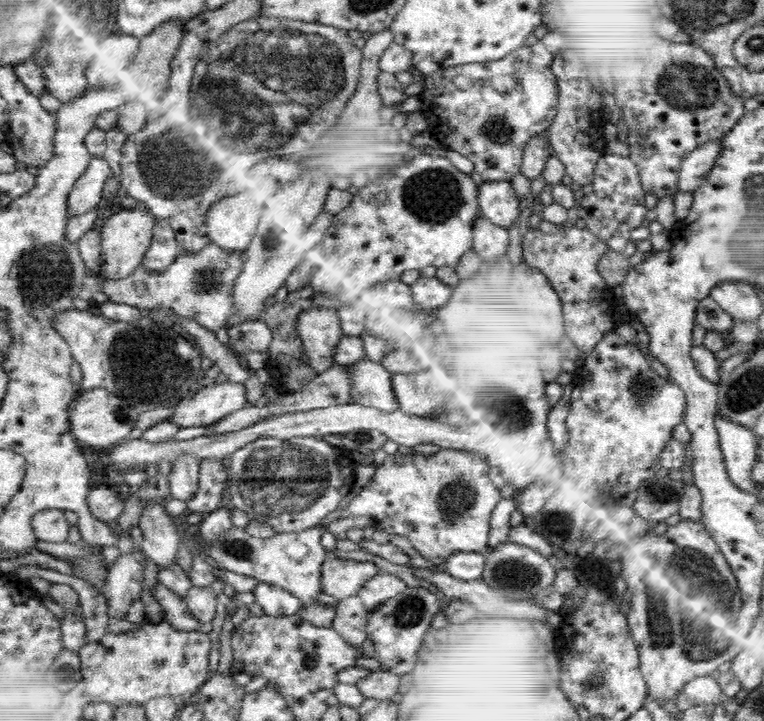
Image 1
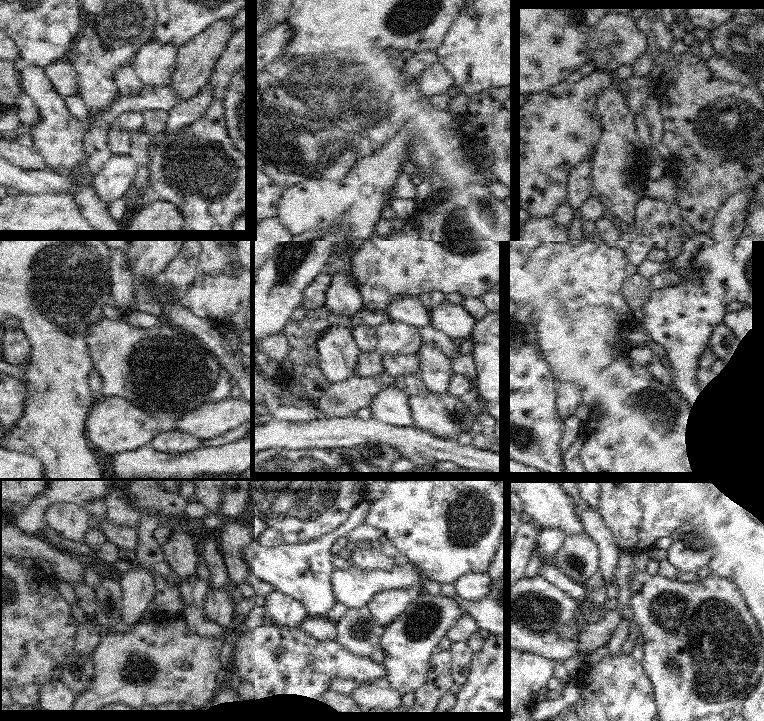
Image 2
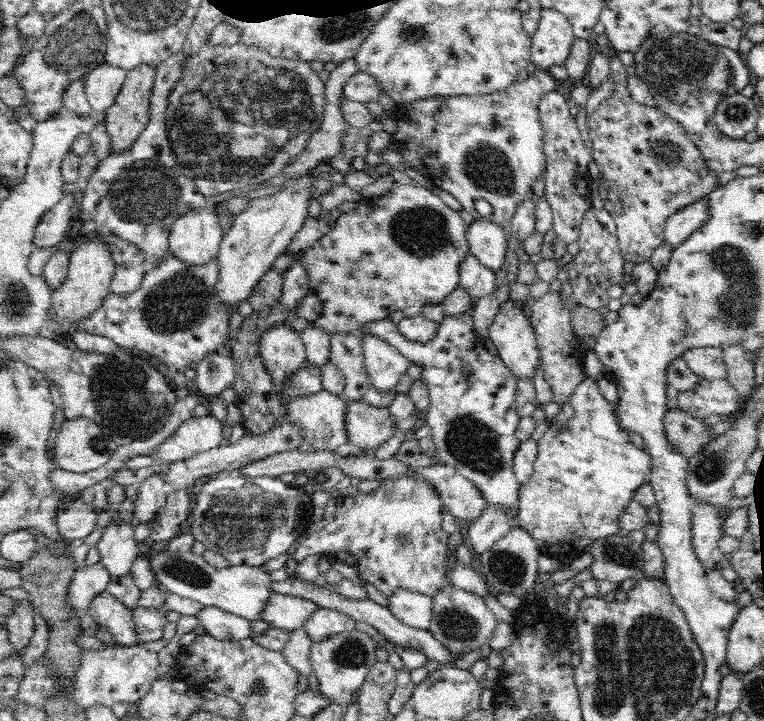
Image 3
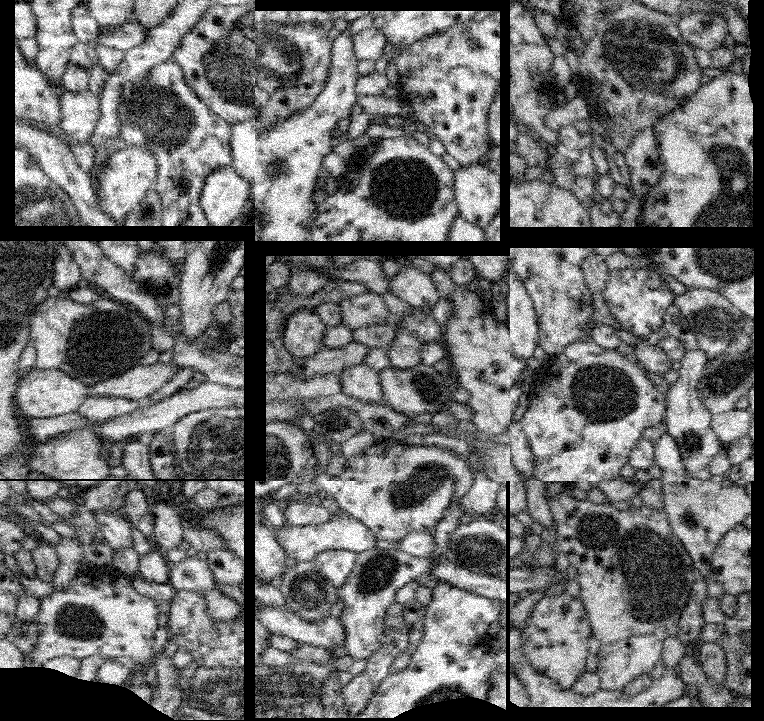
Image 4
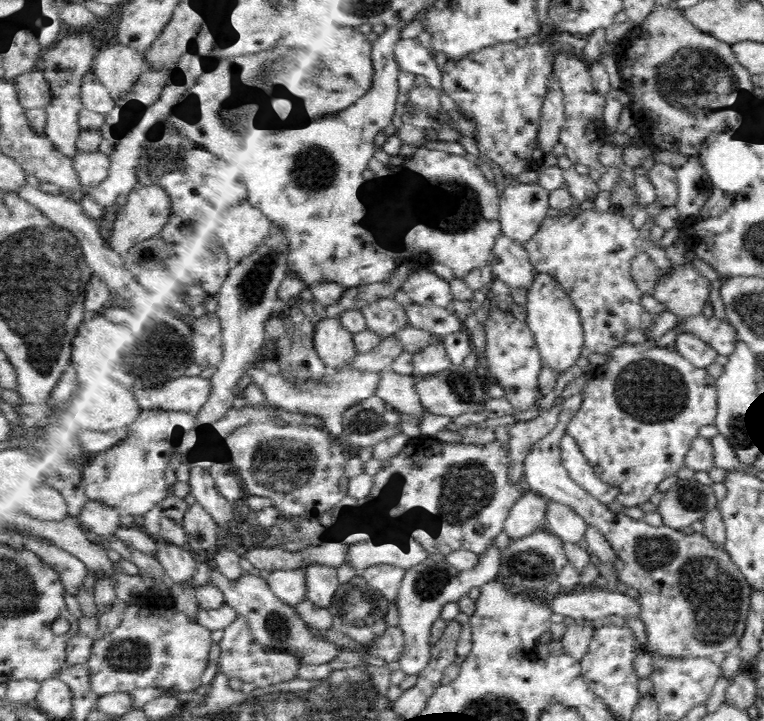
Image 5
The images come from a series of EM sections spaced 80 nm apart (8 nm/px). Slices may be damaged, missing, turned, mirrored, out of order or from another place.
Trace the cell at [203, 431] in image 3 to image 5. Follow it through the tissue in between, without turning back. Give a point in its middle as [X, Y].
[187, 394]

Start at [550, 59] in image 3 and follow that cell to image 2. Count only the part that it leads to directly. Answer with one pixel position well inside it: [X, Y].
[616, 41]

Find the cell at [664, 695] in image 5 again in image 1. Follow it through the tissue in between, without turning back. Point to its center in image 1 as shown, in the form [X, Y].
[703, 691]

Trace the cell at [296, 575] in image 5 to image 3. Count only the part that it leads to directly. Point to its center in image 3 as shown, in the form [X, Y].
[217, 622]

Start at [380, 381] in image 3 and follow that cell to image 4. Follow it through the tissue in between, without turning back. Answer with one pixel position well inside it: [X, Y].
[406, 351]

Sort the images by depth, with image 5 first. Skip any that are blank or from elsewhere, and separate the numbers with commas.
5, 4, 2, 1, 3

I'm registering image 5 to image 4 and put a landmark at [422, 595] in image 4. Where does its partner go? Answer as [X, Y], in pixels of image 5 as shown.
[468, 608]

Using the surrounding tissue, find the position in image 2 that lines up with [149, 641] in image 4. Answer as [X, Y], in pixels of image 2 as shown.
[209, 684]

